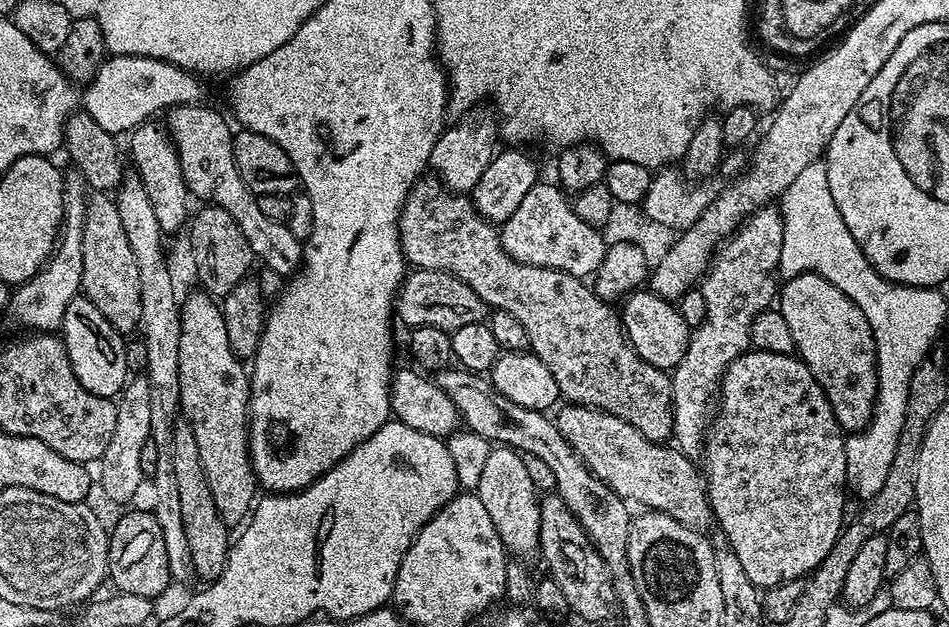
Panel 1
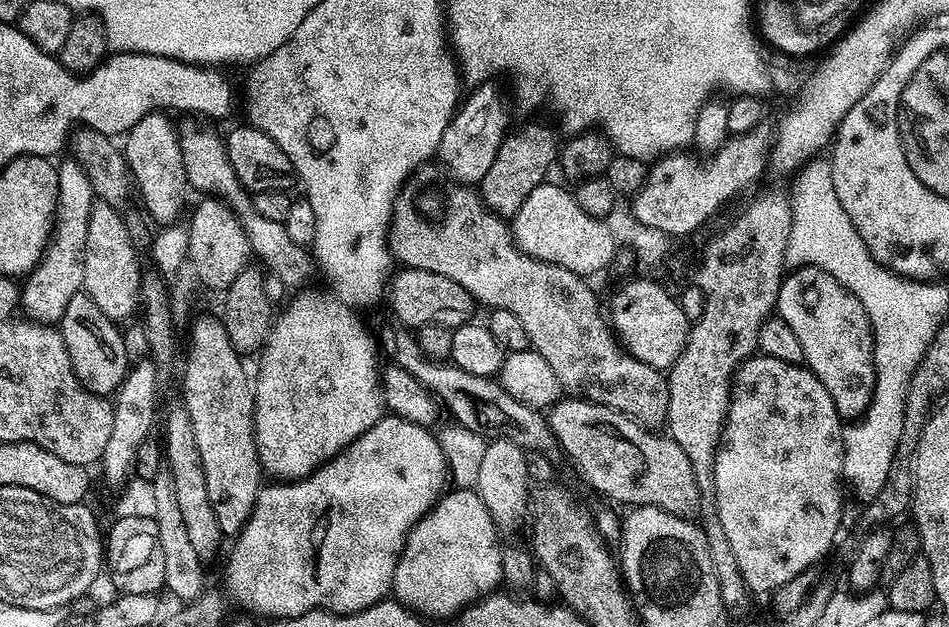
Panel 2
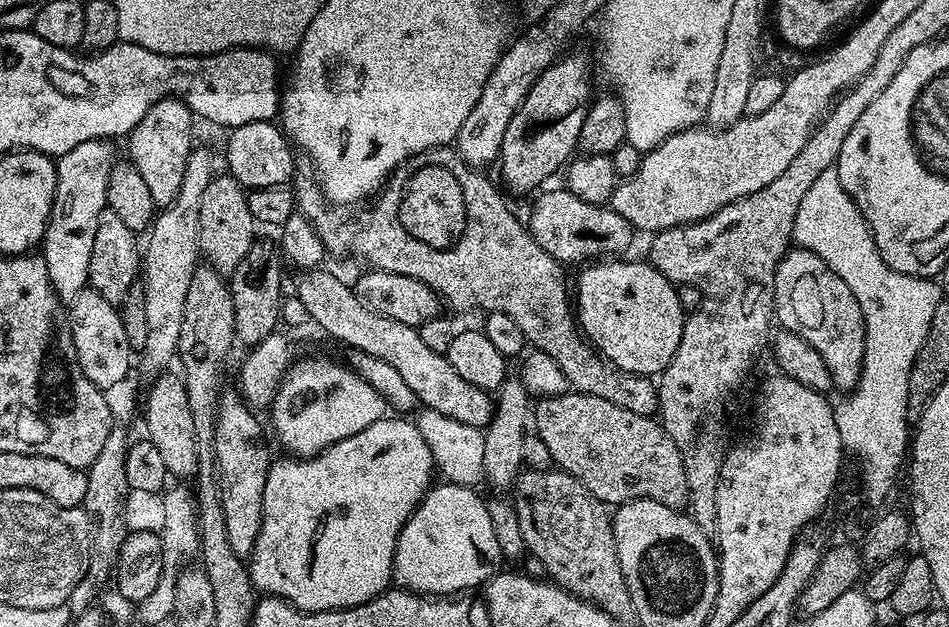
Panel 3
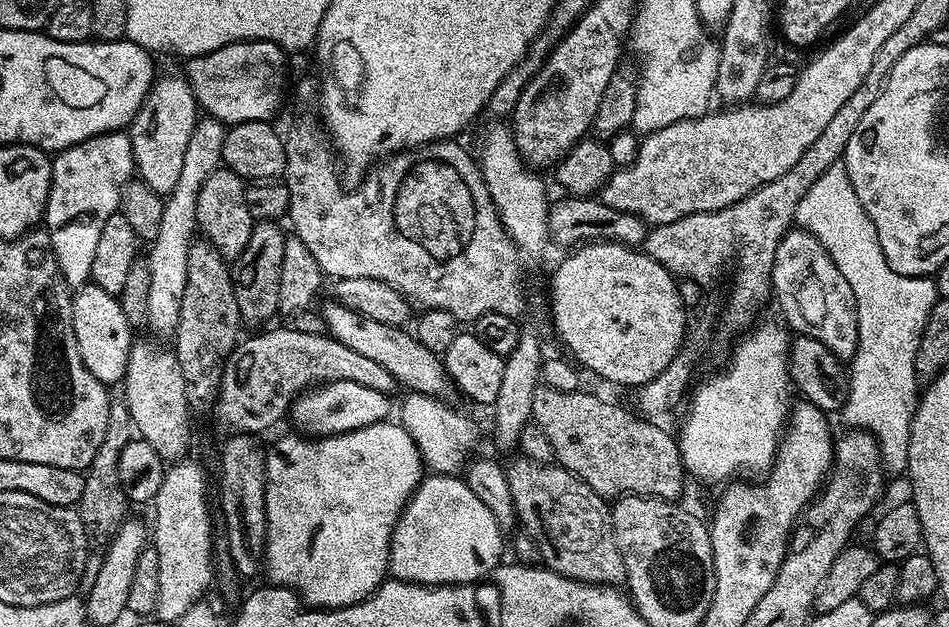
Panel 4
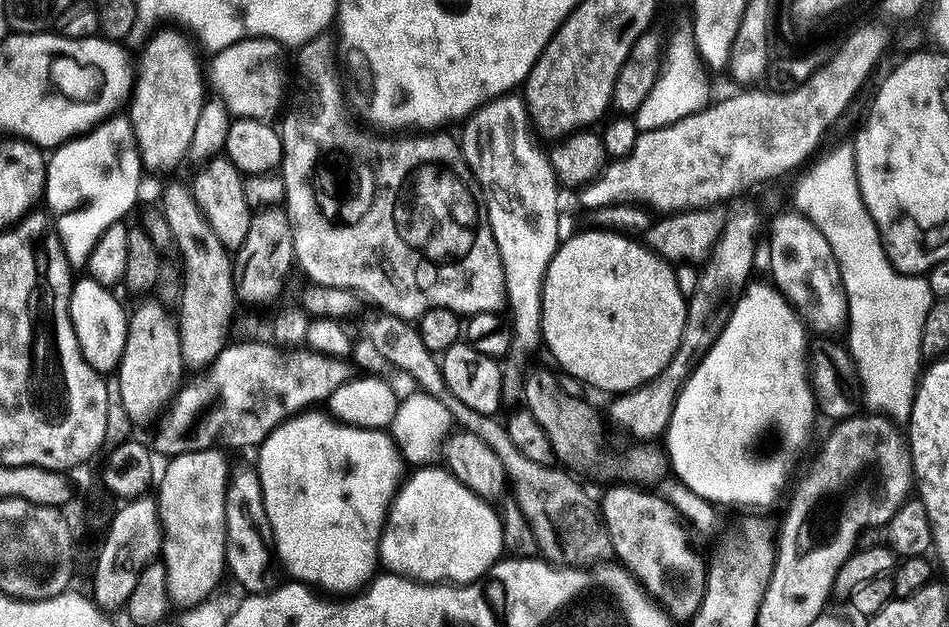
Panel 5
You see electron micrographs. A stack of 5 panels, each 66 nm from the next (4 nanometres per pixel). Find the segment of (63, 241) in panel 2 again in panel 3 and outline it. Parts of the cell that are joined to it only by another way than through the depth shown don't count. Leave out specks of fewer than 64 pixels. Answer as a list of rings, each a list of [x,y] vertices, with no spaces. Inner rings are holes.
[[[107,139],[87,140],[74,146],[74,150],[56,160],[56,193],[52,213],[48,219],[48,228],[44,232],[42,255],[46,262],[48,277],[52,280],[52,289],[64,302],[71,302],[82,289],[89,287],[90,250],[94,250],[94,234],[98,234],[100,215],[108,208],[108,184],[114,172],[112,148],[108,144],[111,143]]]

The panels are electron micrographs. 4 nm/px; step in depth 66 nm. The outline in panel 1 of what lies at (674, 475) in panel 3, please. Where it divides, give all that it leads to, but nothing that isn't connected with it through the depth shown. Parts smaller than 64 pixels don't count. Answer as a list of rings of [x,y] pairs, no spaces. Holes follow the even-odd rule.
[[[569,403],[567,406],[568,408],[564,408],[561,410],[560,413],[555,413],[554,419],[556,425],[558,426],[558,430],[562,434],[562,438],[566,438],[566,442],[569,446],[572,447],[574,451],[580,456],[580,461],[588,469],[592,471],[593,474],[603,482],[606,486],[610,488],[610,490],[614,490],[619,494],[620,497],[624,499],[625,502],[631,501],[631,496],[637,500],[638,503],[644,504],[640,505],[643,506],[645,509],[651,510],[653,512],[665,512],[670,518],[674,518],[678,522],[682,522],[687,526],[687,528],[694,528],[697,532],[704,534],[707,533],[709,530],[708,527],[713,527],[714,524],[714,517],[712,514],[712,506],[708,503],[708,489],[706,487],[706,480],[705,477],[702,475],[701,469],[699,467],[695,468],[693,461],[689,459],[689,457],[685,456],[683,452],[680,451],[679,448],[675,446],[669,446],[667,443],[664,442],[657,442],[654,440],[647,440],[646,437],[641,434],[638,430],[634,430],[634,426],[630,426],[630,422],[626,422],[622,418],[618,418],[614,414],[610,414],[609,412],[603,412],[601,408],[589,408],[583,404],[574,404]]]

